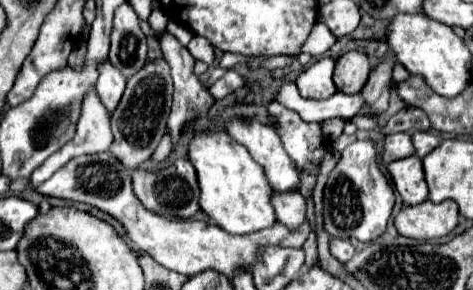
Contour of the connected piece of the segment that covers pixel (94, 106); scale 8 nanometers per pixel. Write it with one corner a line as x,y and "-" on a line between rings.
91,90
83,100
81,118
77,122
77,132
73,140
67,142
51,158
47,158
47,162
43,162
39,170
31,174
31,186
37,188
43,180
51,178
51,174
71,158
77,158
83,154
107,152
111,148
111,142
113,142
113,134
109,126
109,114
101,104
101,100
97,98
97,92

